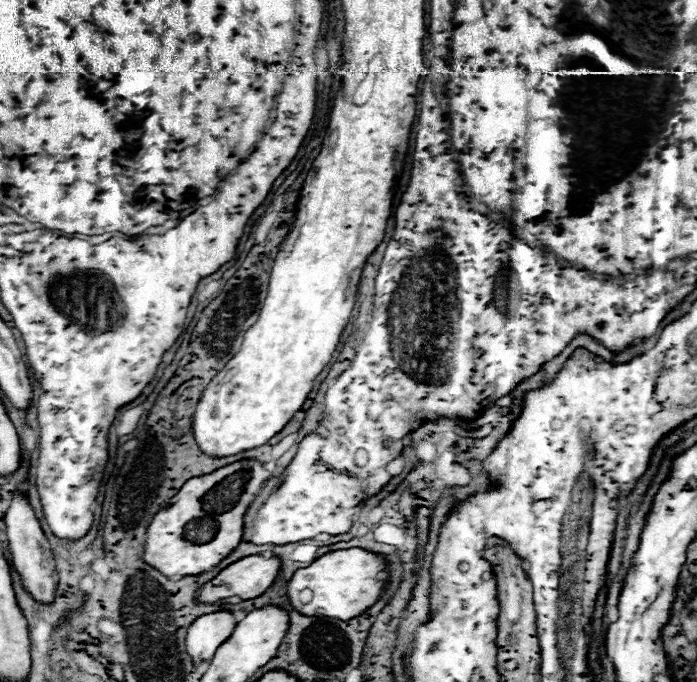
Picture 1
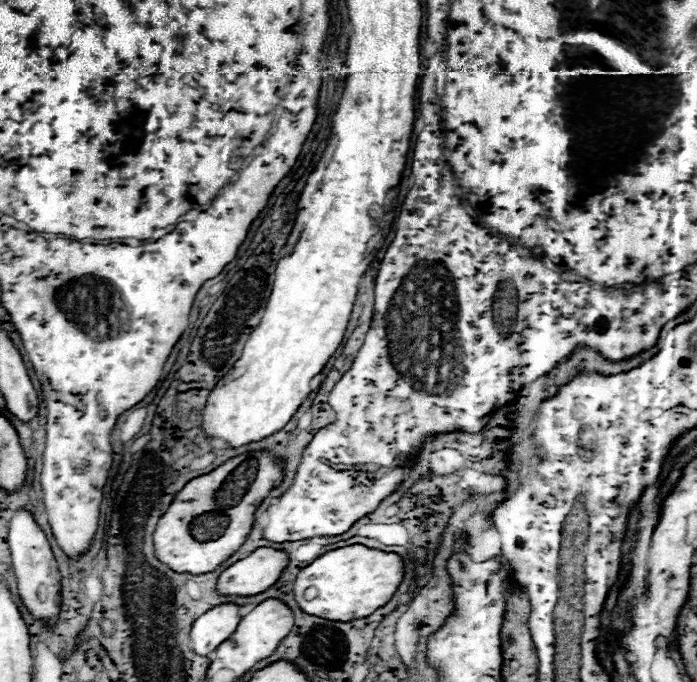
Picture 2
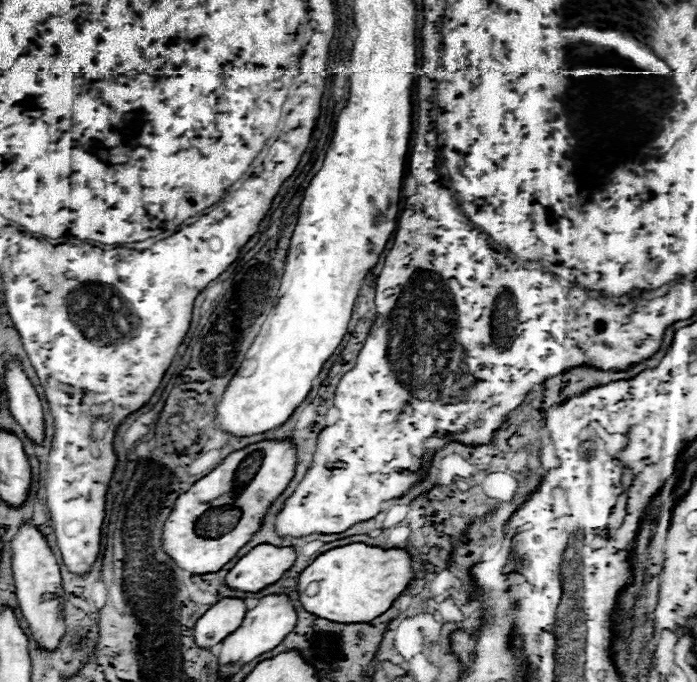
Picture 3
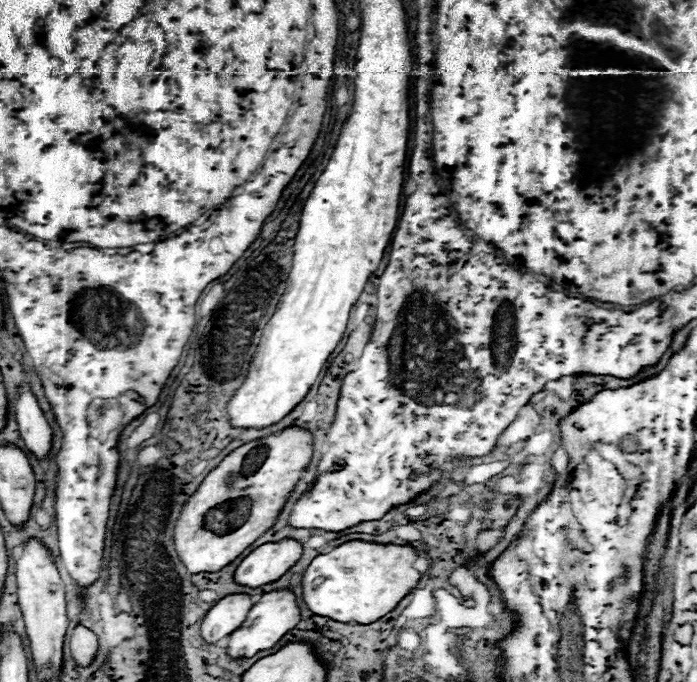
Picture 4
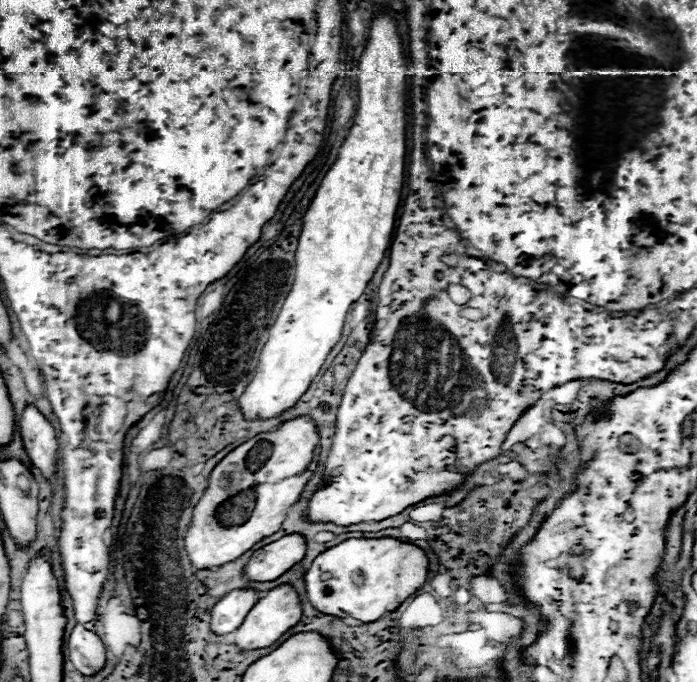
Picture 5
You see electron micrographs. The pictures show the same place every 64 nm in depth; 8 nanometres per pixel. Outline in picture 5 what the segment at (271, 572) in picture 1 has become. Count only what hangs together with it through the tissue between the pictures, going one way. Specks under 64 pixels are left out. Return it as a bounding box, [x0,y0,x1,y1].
[244,534,306,582]

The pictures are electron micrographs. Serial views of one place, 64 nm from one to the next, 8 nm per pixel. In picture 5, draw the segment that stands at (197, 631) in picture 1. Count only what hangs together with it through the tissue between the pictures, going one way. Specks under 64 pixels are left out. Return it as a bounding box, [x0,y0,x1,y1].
[210,588,260,634]

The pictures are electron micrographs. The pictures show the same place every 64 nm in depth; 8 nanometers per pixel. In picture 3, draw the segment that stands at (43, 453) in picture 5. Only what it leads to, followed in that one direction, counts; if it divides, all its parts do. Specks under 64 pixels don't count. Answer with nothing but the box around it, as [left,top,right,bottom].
[4,360,44,444]

